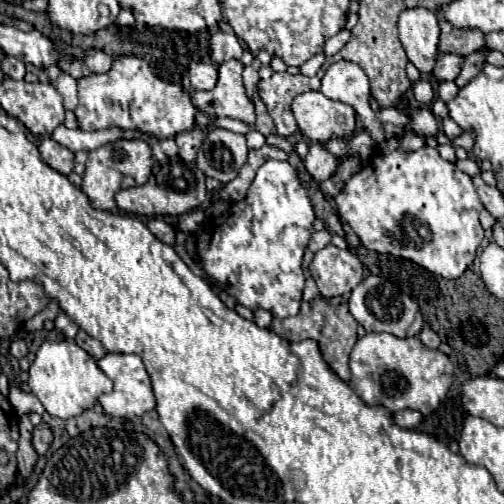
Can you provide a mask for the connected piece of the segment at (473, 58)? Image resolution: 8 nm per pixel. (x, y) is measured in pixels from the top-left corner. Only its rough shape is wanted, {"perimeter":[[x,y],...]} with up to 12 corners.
{"perimeter":[[484,47],[466,57],[456,79],[464,87],[480,73],[490,49]]}

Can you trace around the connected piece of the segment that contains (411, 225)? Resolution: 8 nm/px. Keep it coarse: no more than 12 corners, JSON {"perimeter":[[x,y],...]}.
{"perimeter":[[338,61],[320,91],[379,146],[336,197],[370,251],[460,277],[484,239],[470,175],[402,151],[408,101],[372,111]]}

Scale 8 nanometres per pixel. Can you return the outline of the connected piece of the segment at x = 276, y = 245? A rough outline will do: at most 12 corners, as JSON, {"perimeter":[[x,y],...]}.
{"perimeter":[[288,161],[198,237],[210,283],[300,311],[314,209]]}

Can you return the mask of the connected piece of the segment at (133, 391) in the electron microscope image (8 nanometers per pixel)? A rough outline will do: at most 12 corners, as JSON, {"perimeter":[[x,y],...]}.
{"perimeter":[[108,353],[98,367],[114,381],[100,397],[108,415],[134,419],[156,407],[140,355]]}

